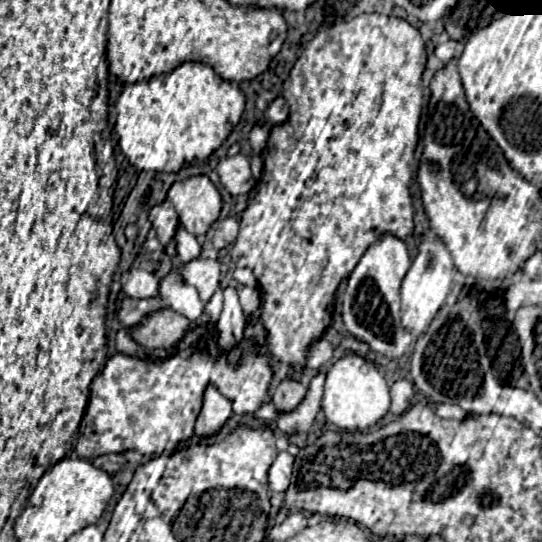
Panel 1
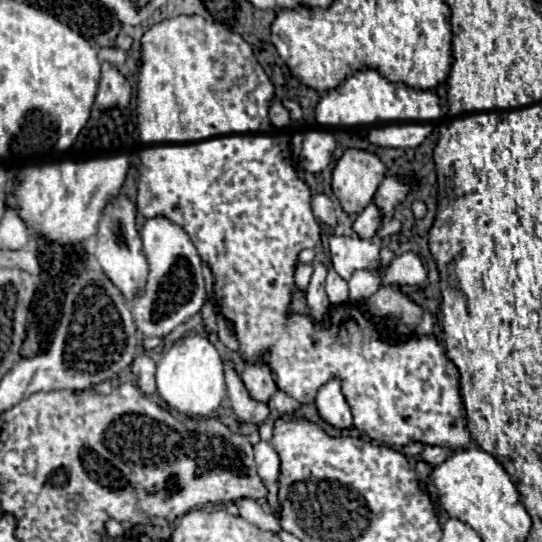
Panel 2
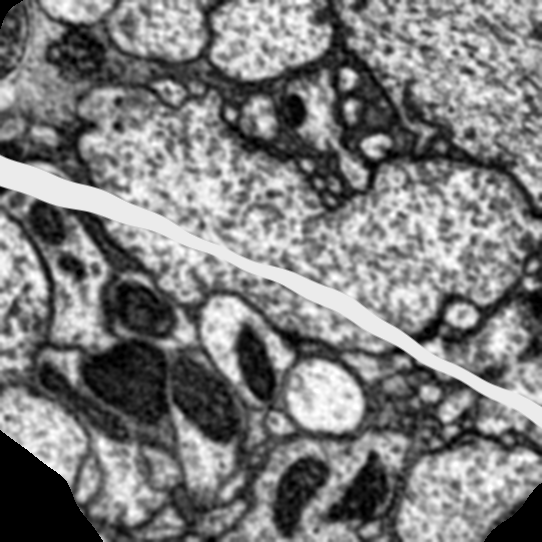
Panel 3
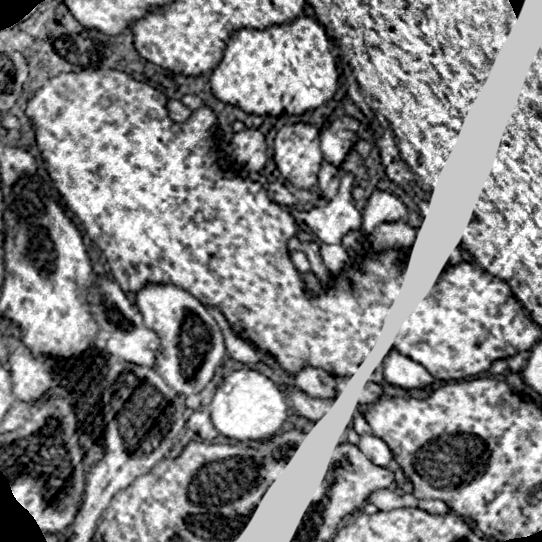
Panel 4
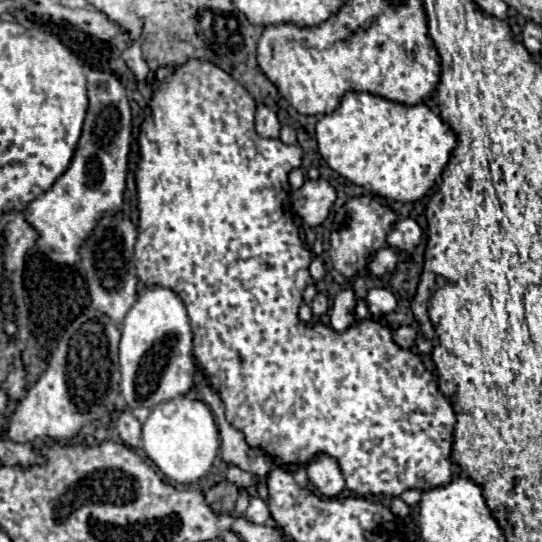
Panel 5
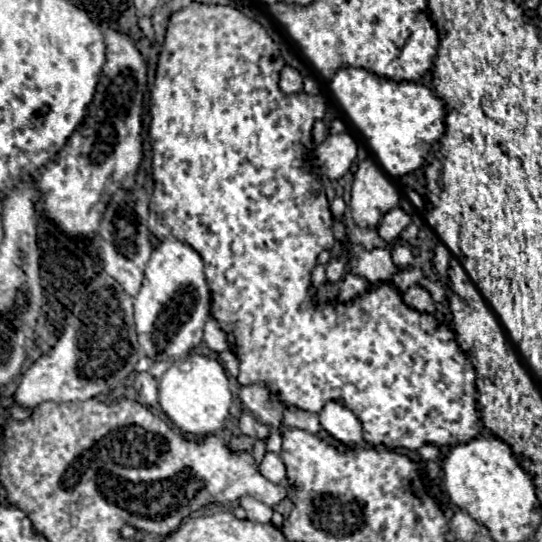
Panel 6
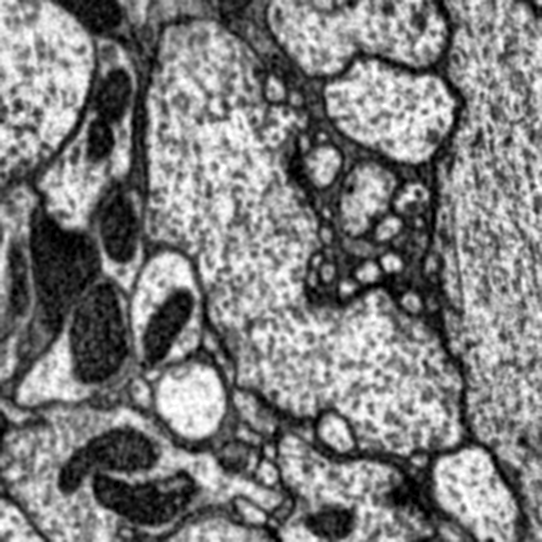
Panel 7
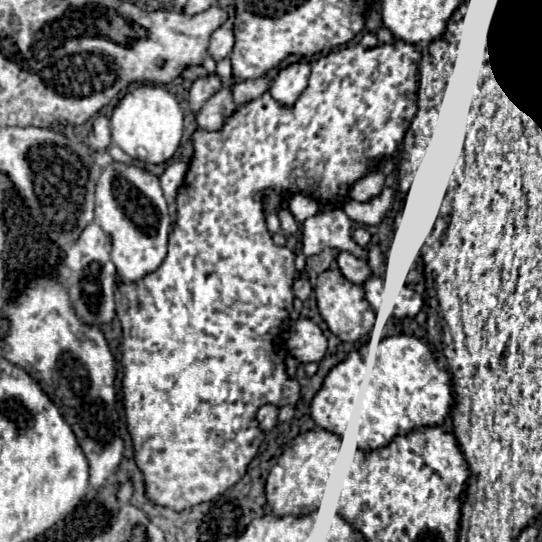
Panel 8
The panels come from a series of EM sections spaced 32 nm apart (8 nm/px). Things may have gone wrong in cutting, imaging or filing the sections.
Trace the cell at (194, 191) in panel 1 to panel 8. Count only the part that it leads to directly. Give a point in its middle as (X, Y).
(347, 312)

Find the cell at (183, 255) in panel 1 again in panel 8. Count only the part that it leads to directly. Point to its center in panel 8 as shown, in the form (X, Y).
(356, 270)

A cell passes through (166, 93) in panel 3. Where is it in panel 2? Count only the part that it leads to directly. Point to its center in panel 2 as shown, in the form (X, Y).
(278, 113)

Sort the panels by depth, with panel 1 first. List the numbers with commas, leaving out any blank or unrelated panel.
1, 2, 4, 8, 6, 7, 5, 3

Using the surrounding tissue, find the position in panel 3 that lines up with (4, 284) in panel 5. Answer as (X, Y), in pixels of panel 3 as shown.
(87, 408)

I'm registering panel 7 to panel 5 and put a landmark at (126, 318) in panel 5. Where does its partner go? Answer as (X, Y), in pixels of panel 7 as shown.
(135, 282)

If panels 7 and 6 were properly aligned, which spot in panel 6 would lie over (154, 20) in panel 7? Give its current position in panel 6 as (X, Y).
(166, 12)

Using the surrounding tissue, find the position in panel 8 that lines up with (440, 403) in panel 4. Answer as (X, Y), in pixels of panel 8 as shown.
(302, 45)

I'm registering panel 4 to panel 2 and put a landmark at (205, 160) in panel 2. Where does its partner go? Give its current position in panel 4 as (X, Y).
(150, 207)

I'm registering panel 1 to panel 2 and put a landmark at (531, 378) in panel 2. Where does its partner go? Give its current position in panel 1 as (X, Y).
(16, 388)

